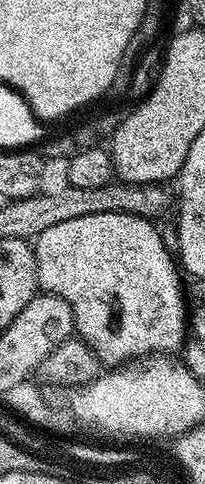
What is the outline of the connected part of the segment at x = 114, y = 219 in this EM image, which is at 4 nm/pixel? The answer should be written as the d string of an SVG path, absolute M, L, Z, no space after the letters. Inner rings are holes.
M101 213L55 223L48 231L40 231L40 235L33 238L39 290L60 296L68 303L74 312L74 333L93 350L103 366L122 367L149 355L174 355L187 340L188 309L186 313L183 274L172 253L170 258L166 241L154 225L157 224L149 217Z

